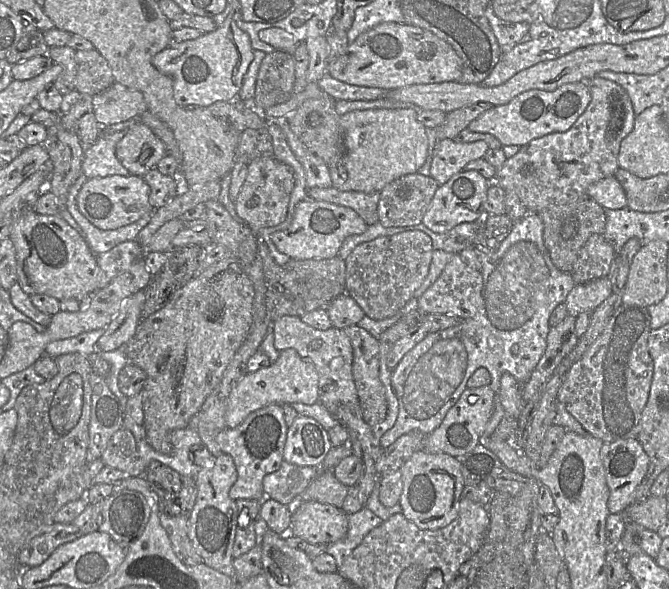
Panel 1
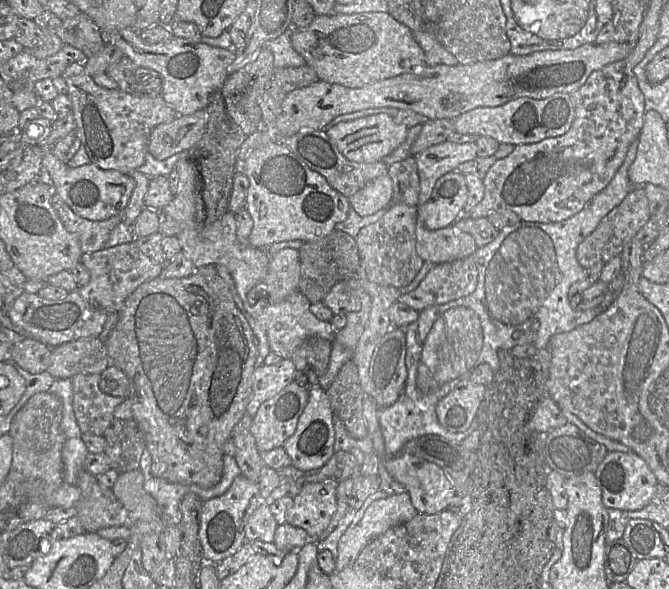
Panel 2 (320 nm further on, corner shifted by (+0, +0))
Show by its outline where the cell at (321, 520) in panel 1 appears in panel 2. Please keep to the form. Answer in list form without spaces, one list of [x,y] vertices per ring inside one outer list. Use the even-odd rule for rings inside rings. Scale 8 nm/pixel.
[[[321,481],[302,484],[286,512],[286,523],[307,531],[312,540],[327,528],[337,509],[336,484]]]

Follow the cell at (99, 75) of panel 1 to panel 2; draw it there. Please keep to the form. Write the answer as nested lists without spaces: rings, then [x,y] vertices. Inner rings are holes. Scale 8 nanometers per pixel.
[[[86,14],[62,20],[56,34],[64,45],[71,45],[81,50],[87,58],[97,54],[104,47],[101,30]]]

